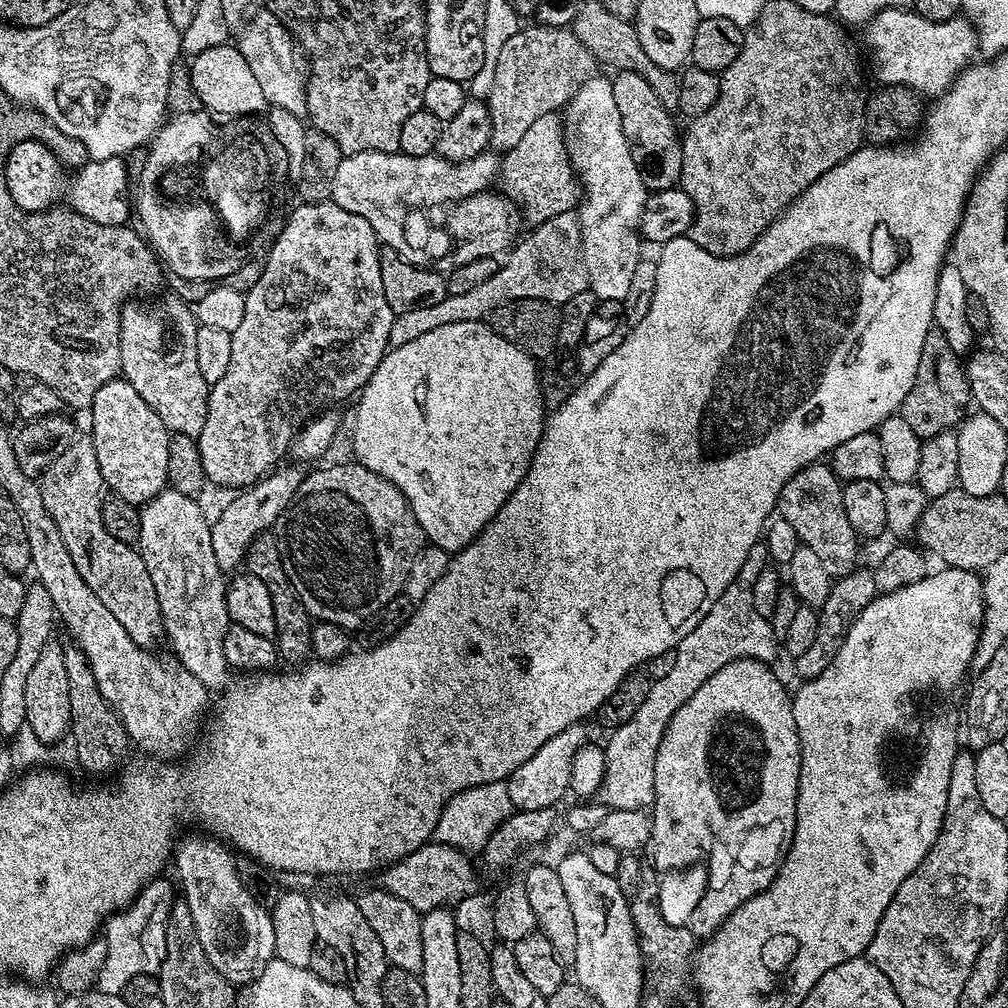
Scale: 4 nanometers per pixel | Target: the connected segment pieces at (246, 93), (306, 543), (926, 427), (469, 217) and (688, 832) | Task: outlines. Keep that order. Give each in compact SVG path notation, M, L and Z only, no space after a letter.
M235 43L219 44L210 46L210 50L202 50L202 54L191 57L190 69L193 88L198 98L208 112L217 117L255 117L260 114L256 112L263 113L269 107L266 94L262 94L262 86L258 86L246 58L242 58L240 49Z
M355 462L309 471L290 506L286 506L276 520L274 531L286 578L309 616L313 621L334 623L347 630L360 628L363 624L365 627L390 598L403 593L410 566L426 547L422 526L418 526L418 518L414 518L414 510L410 510L402 490L374 474L374 470Z
M935 326L922 342L922 358L918 358L918 374L914 374L914 386L900 403L899 415L910 422L910 430L922 438L953 431L965 419L970 408L972 391L968 389L968 373L962 363L961 353L950 350L946 334Z
M491 191L480 192L465 200L457 200L451 205L450 236L454 241L450 248L452 268L466 266L466 262L474 262L474 258L499 257L501 254L507 253L517 243L518 237L521 235L520 228L522 229L519 208L503 194L492 195Z
M735 660L706 678L694 698L670 718L658 746L658 758L654 758L651 863L660 870L675 870L708 859L708 886L690 923L700 938L711 936L738 906L774 882L776 869L792 843L800 781L800 739L794 726L792 696L768 668L762 660Z

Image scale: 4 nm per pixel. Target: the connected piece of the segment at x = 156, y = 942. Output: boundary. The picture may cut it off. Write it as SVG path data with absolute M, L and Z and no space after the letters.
M165 878L151 880L136 895L136 899L120 912L109 916L102 928L102 938L106 942L106 962L96 979L96 988L106 994L118 996L138 974L156 976L166 954L166 922L173 904L178 899L177 889Z

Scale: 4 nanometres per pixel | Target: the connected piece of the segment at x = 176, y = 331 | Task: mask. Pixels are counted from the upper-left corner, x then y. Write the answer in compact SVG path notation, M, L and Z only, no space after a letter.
M176 295L161 300L148 298L145 304L125 303L120 310L120 367L123 379L138 390L142 402L162 418L169 433L200 437L206 423L210 385L198 370L196 329L193 309Z

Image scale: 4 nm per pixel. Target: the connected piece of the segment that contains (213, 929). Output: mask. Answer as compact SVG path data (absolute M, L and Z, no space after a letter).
M196 835L200 836L192 836L184 841L181 839L174 852L174 868L176 864L182 898L190 906L190 918L194 918L194 930L198 930L198 942L202 942L202 950L206 950L210 966L214 966L218 974L225 976L229 984L247 986L264 973L266 966L275 957L272 913L248 893L247 883L242 879L241 873L240 876L236 873L236 864L232 861L233 853L224 852L225 845L211 835Z

